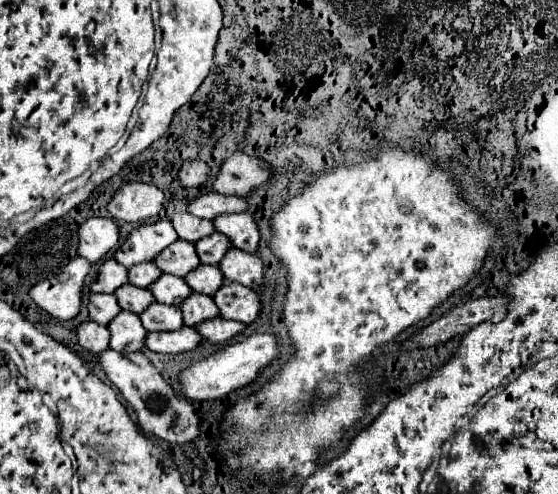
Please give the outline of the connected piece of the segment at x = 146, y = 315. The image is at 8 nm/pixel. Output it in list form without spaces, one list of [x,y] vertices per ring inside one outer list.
[[[152,303],[142,315],[142,325],[148,331],[176,331],[184,327],[184,321],[180,317],[178,307],[168,307],[162,303]]]

